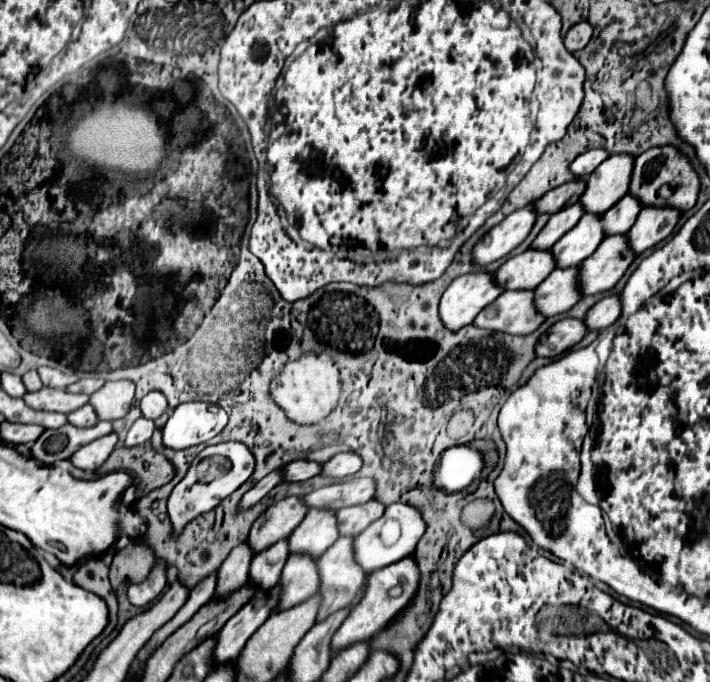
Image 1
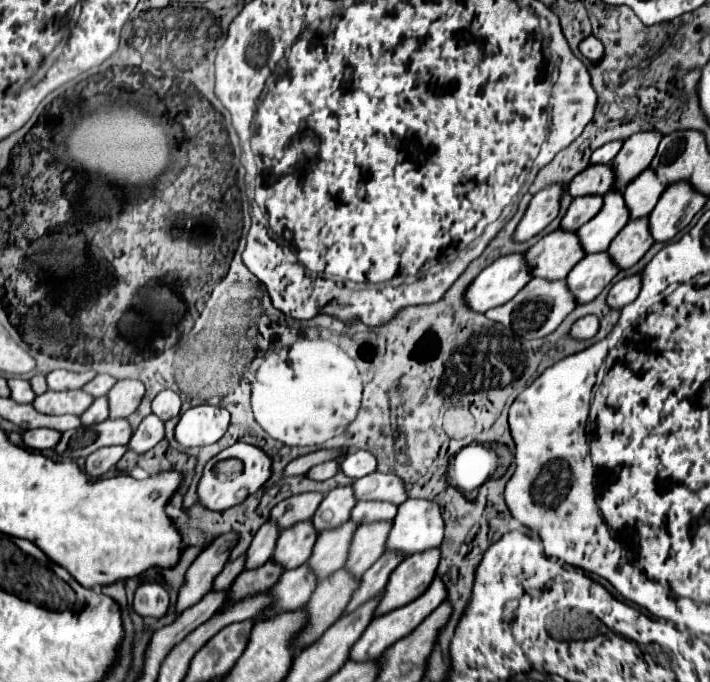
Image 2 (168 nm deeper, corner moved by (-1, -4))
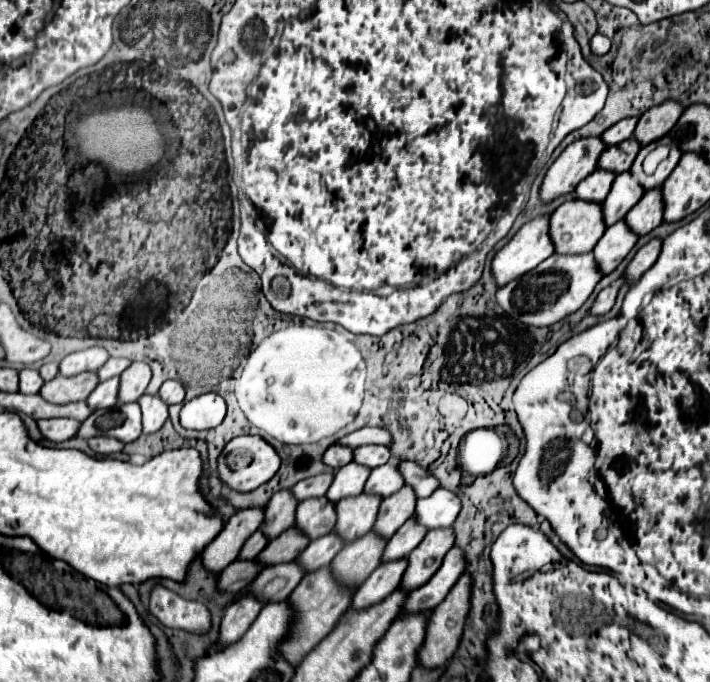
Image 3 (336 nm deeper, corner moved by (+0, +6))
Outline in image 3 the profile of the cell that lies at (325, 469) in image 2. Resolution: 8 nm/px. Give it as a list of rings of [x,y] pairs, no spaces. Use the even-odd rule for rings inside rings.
[[[332,444],[332,446],[326,450],[326,454],[324,454],[324,462],[326,462],[328,466],[332,466],[332,468],[338,470],[338,468],[346,466],[348,462],[352,462],[352,456],[354,456],[354,452],[352,452],[350,446]]]

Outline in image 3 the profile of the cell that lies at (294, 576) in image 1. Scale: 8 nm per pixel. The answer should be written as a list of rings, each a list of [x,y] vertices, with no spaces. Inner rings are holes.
[[[358,494],[358,496],[350,496],[350,498],[342,498],[336,504],[338,510],[338,522],[334,526],[334,530],[346,540],[346,542],[354,542],[356,538],[360,538],[362,534],[370,532],[376,516],[378,516],[378,508],[380,508],[382,496],[378,494]]]

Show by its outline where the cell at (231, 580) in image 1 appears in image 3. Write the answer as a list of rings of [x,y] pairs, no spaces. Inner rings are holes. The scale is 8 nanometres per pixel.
[[[292,490],[276,492],[266,506],[266,520],[260,526],[260,530],[264,530],[268,538],[274,538],[276,534],[282,534],[284,530],[288,530],[288,526],[294,526],[296,522],[296,506],[298,506],[298,500],[292,494]]]

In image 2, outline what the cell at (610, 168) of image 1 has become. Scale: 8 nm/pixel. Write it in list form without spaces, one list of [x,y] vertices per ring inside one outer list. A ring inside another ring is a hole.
[[[639,132],[637,136],[631,136],[629,140],[625,140],[623,148],[611,162],[613,176],[615,176],[611,190],[623,192],[623,188],[635,176],[641,174],[641,170],[647,170],[649,162],[653,160],[653,156],[657,152],[659,142],[661,142],[661,136],[653,136],[653,134],[645,134],[645,132]]]

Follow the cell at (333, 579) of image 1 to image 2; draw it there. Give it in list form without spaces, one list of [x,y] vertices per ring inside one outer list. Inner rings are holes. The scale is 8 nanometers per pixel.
[[[391,522],[385,524],[361,524],[351,540],[349,556],[345,562],[345,570],[359,580],[363,572],[383,554],[385,546],[385,534],[389,534]]]

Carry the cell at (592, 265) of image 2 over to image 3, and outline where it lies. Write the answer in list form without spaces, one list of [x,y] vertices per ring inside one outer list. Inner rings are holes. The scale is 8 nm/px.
[[[618,220],[610,228],[606,228],[604,236],[594,248],[596,262],[600,262],[600,268],[604,274],[610,274],[634,248],[638,236],[628,228],[626,220]]]

